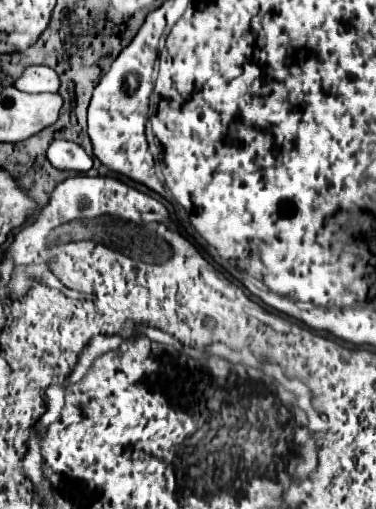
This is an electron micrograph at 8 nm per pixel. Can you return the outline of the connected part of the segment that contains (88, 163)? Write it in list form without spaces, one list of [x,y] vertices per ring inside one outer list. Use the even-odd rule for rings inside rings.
[[[54,141],[48,149],[48,161],[62,171],[86,173],[92,169],[92,157],[72,141]]]

